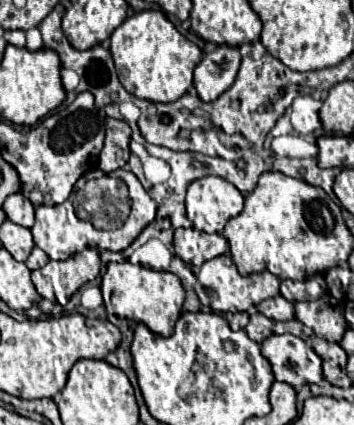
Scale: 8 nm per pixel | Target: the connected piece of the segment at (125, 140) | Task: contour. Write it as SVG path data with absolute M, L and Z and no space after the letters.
M106 121L106 141L100 153L100 169L104 173L116 171L128 163L130 157L130 127L126 121Z

